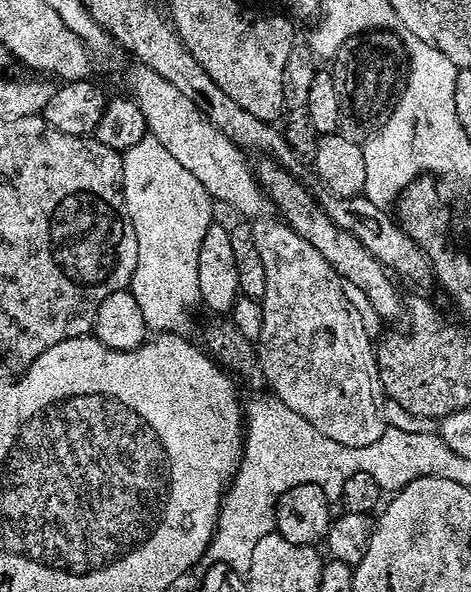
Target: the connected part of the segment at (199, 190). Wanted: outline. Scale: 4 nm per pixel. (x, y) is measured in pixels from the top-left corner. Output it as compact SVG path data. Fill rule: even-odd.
M144 137L137 141L123 157L123 200L127 206L127 218L133 225L133 233L137 237L137 265L131 278L129 288L131 296L141 305L141 317L145 317L145 325L151 333L183 333L191 323L191 314L195 306L200 306L199 286L197 285L197 253L207 230L213 225L211 195L175 160L169 149L161 145L161 141Z

